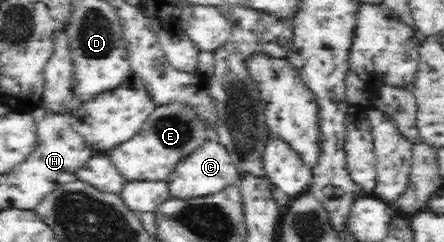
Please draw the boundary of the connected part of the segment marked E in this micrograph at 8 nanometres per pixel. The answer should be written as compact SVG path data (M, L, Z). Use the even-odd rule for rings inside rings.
M171 101L156 105L143 123L141 130L129 140L107 151L113 164L123 173L127 182L132 180L167 180L178 162L195 152L209 140L215 140L213 126L209 126L191 103Z

